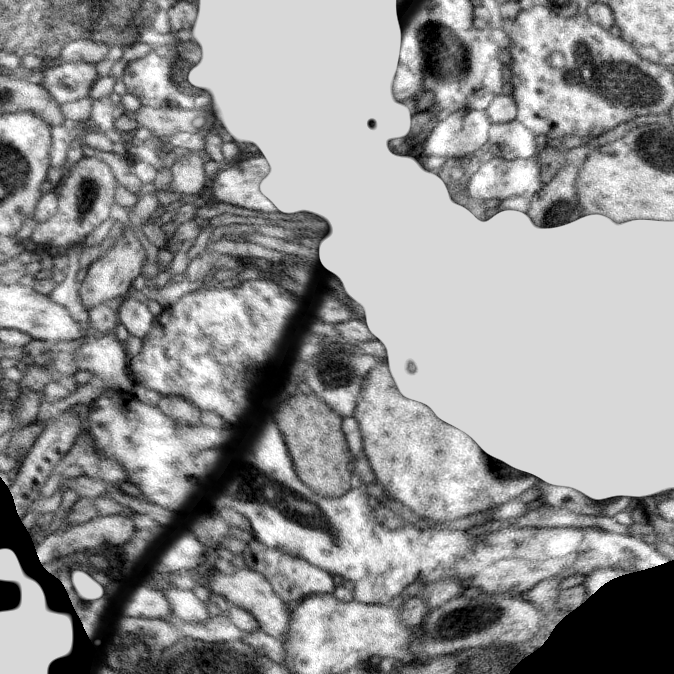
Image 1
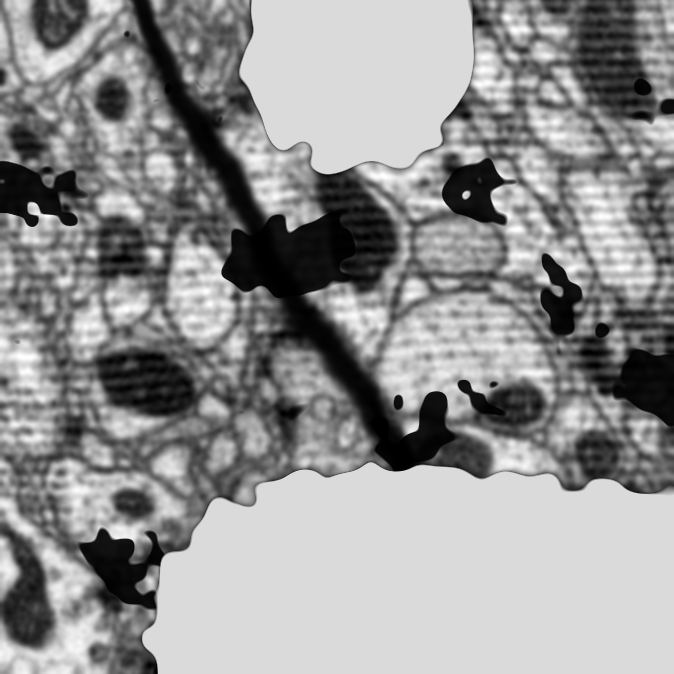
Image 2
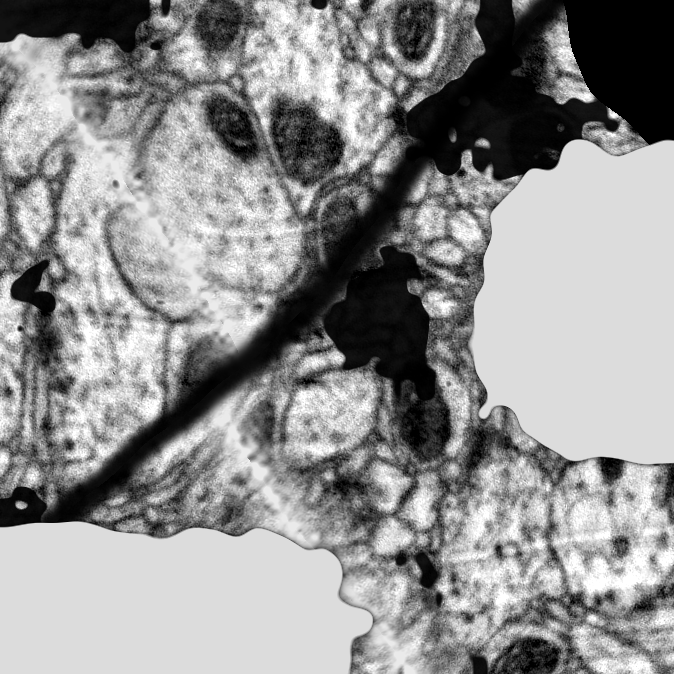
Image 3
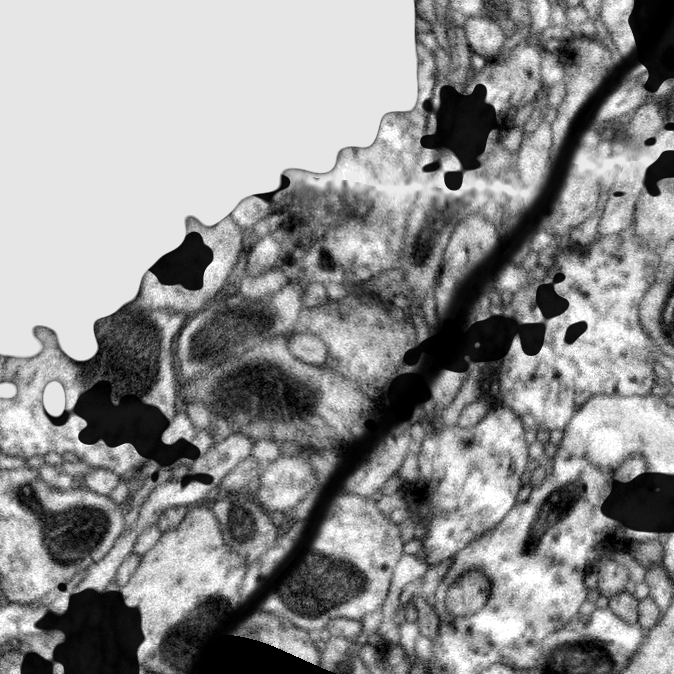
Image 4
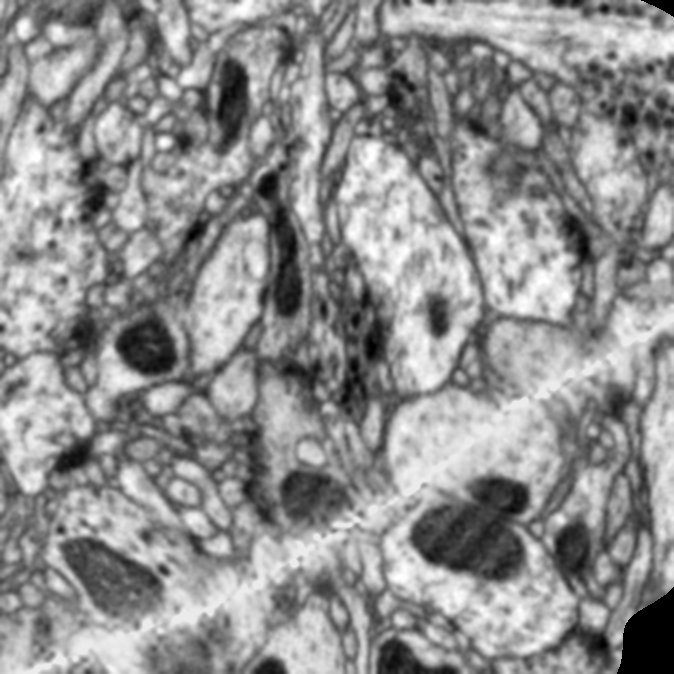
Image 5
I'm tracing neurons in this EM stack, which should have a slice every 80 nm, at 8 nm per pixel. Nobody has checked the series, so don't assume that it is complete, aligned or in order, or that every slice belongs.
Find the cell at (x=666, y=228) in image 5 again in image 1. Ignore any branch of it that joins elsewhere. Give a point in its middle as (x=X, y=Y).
(x=145, y=601)

